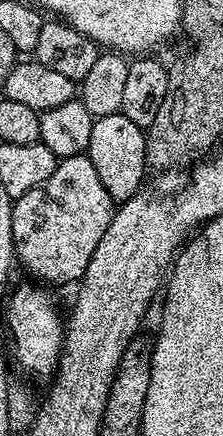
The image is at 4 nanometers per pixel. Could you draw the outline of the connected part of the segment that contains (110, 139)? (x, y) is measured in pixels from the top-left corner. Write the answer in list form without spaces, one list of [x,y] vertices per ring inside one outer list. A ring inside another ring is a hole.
[[[121,112],[110,114],[104,118],[96,118],[93,133],[89,135],[89,148],[86,156],[93,160],[93,168],[97,168],[97,177],[105,184],[105,192],[109,192],[111,201],[122,204],[134,194],[140,193],[143,173],[148,173],[147,135],[144,127],[133,124]]]

